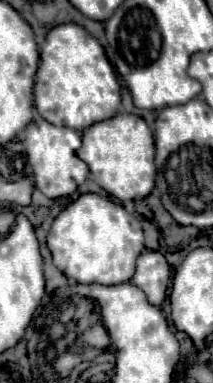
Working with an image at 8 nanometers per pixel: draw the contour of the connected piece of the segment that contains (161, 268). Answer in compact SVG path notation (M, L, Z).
M144 250L136 260L136 274L132 276L130 282L142 288L150 304L160 306L166 296L168 280L170 280L170 266L166 258L160 252Z

